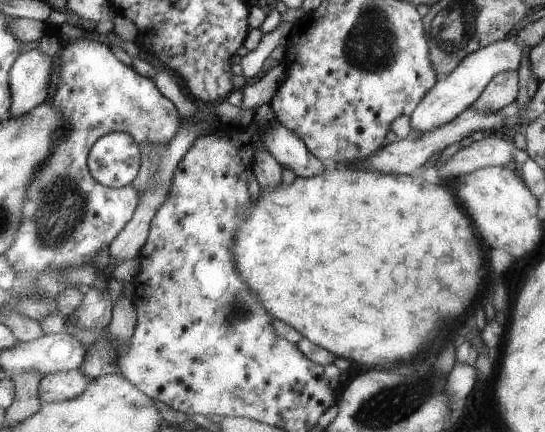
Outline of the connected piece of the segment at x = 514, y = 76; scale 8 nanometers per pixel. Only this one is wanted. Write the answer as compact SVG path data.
M517 70L502 71L489 82L473 107L481 111L500 111L514 103L520 92L520 73Z

